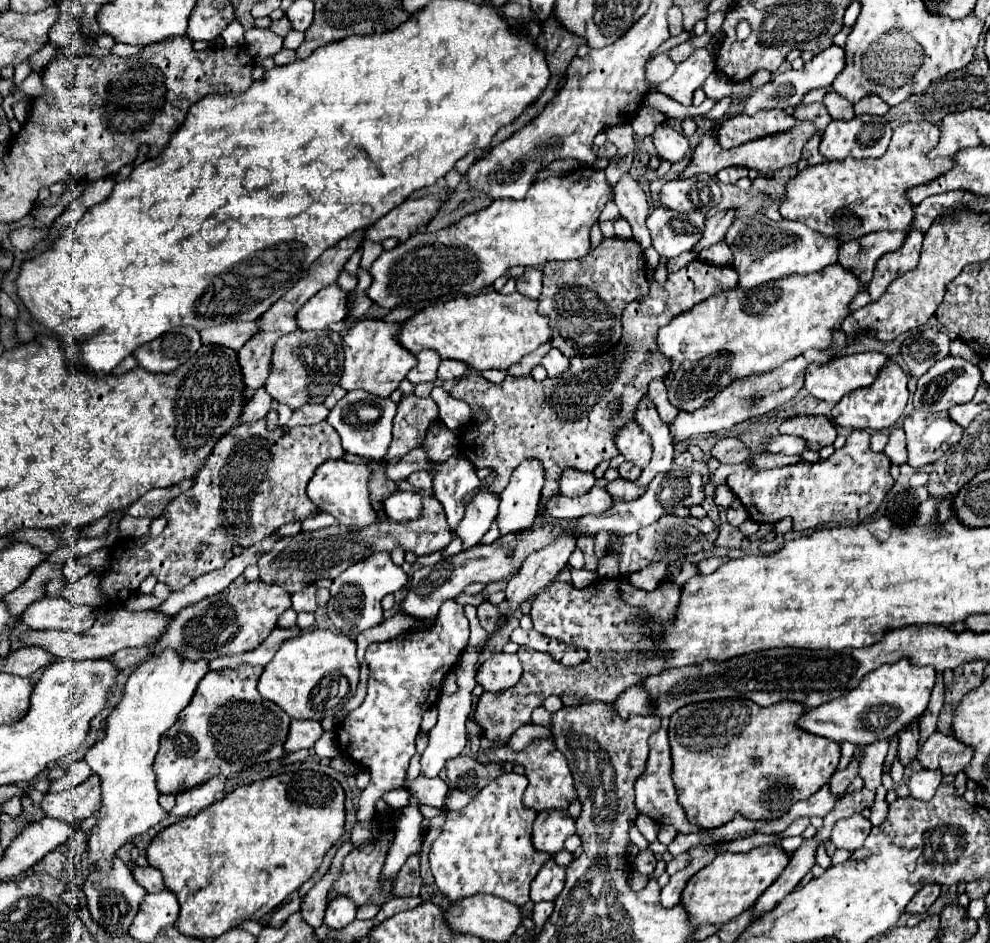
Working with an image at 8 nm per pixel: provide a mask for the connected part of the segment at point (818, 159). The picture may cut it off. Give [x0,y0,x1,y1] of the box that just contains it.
[803,132,825,164]

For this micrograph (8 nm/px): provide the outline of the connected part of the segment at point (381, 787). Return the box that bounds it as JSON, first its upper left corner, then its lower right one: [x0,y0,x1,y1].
[337,600,469,820]

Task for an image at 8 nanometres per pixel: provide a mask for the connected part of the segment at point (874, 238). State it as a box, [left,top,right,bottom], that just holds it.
[837,232,907,282]

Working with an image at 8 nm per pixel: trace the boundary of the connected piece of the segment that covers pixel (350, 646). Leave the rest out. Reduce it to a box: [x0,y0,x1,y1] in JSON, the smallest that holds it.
[257,630,359,720]

